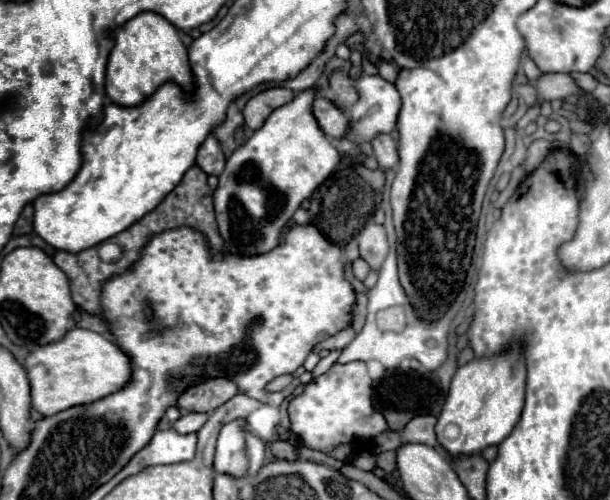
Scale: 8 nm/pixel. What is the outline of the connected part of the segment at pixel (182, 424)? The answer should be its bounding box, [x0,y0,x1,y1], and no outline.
[173,412,209,434]

